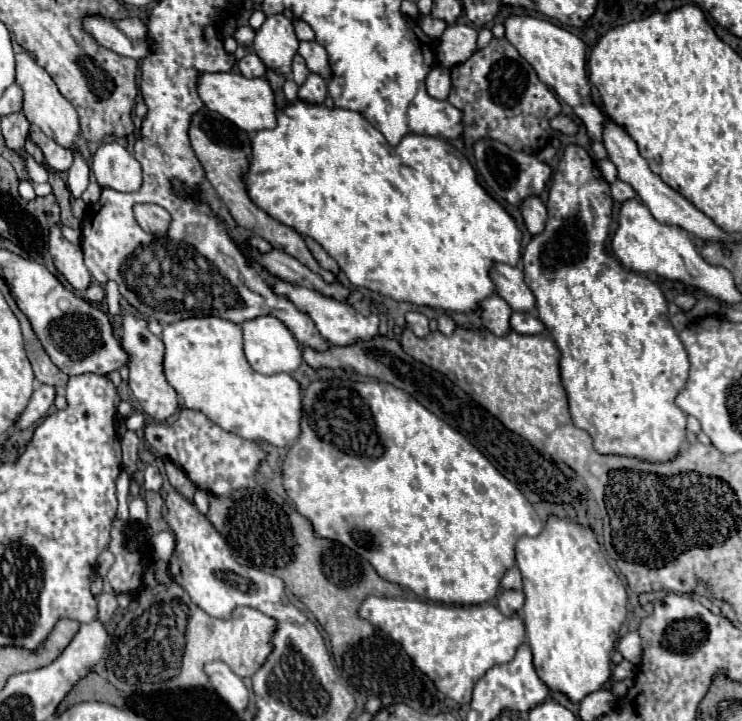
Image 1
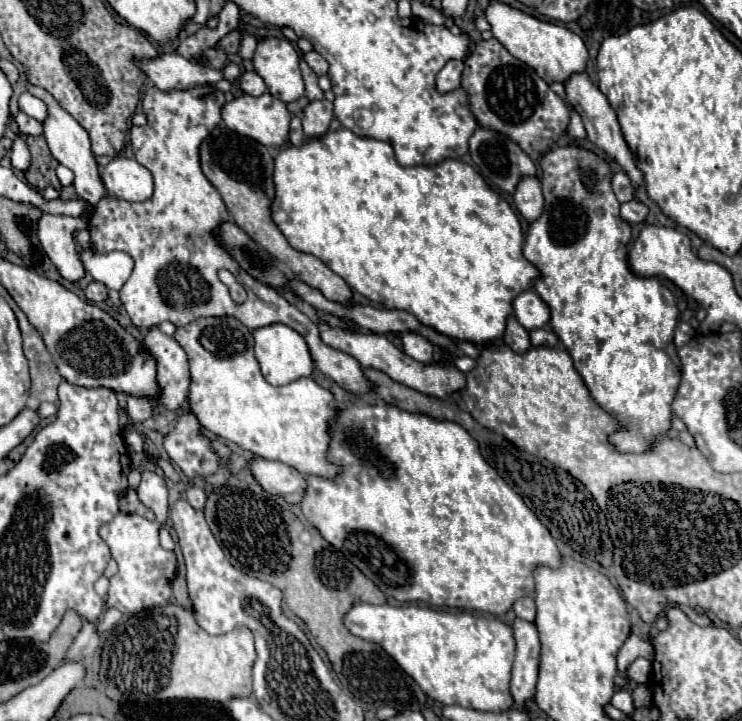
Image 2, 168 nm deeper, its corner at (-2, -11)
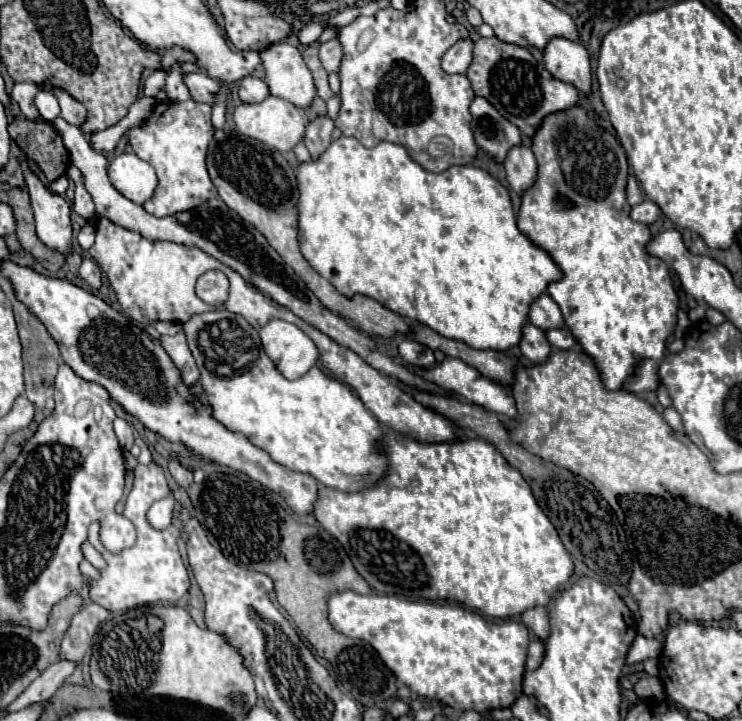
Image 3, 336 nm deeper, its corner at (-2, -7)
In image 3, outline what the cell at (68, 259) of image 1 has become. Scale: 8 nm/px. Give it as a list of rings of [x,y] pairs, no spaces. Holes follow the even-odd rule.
[[[22,162],[24,178],[28,184],[38,238],[52,250],[68,256],[72,254],[72,224],[70,224],[70,206],[68,202],[50,192],[28,168],[28,162]]]

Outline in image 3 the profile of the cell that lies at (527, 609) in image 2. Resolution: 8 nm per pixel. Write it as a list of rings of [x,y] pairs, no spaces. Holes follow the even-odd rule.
[[[544,606],[530,608],[530,610],[526,610],[520,618],[522,618],[522,622],[524,622],[540,640],[546,640],[546,638],[548,638],[550,628],[548,628],[548,618],[546,618],[546,608],[544,608]]]

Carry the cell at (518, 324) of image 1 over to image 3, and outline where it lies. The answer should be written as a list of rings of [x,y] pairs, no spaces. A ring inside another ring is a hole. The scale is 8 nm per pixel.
[[[552,328],[552,330],[546,330],[546,338],[548,342],[554,346],[554,348],[560,348],[560,350],[568,350],[576,344],[574,336],[570,334],[568,328]]]

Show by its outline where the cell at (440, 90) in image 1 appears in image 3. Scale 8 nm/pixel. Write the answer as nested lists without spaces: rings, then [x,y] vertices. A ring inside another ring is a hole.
[[[472,40],[456,42],[444,56],[442,56],[442,70],[446,74],[464,74],[472,62]]]

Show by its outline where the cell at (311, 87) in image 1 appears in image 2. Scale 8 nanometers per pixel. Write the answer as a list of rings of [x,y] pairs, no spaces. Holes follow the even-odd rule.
[[[314,100],[306,106],[304,110],[304,118],[302,118],[302,126],[308,138],[320,138],[328,132],[330,122],[334,118],[332,114],[332,102],[330,100]]]

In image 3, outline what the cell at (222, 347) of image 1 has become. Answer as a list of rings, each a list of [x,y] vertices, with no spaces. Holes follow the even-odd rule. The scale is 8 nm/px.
[[[212,310],[192,316],[184,322],[184,334],[200,368],[200,384],[206,392],[206,404],[212,408],[212,416],[230,432],[244,434],[254,446],[266,450],[274,462],[296,472],[312,474],[320,484],[342,492],[370,488],[382,478],[386,460],[374,450],[374,442],[382,436],[382,426],[346,384],[324,376],[318,366],[310,368],[298,380],[286,380],[264,354],[258,332],[242,316],[228,310]]]

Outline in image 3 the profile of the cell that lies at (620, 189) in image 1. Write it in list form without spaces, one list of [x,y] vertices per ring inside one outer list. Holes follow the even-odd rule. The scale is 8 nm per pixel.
[[[644,200],[630,210],[630,218],[642,224],[652,224],[660,216],[660,208],[652,200]]]

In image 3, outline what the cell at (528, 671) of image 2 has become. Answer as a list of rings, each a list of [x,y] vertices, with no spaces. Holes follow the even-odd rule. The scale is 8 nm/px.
[[[532,640],[532,642],[530,642],[530,648],[528,648],[526,670],[528,670],[528,672],[536,670],[536,668],[540,666],[542,658],[544,658],[544,642],[540,642],[540,640]]]

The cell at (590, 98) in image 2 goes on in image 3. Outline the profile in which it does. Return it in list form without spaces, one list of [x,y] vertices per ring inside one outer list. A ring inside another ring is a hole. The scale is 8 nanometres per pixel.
[[[554,38],[544,48],[548,72],[566,84],[572,84],[582,96],[592,94],[592,68],[586,48],[580,42]]]

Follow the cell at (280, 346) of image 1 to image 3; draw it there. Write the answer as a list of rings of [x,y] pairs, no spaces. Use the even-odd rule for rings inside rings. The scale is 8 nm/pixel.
[[[270,320],[262,326],[260,340],[268,358],[288,380],[306,374],[318,360],[316,344],[298,326],[286,320]]]

